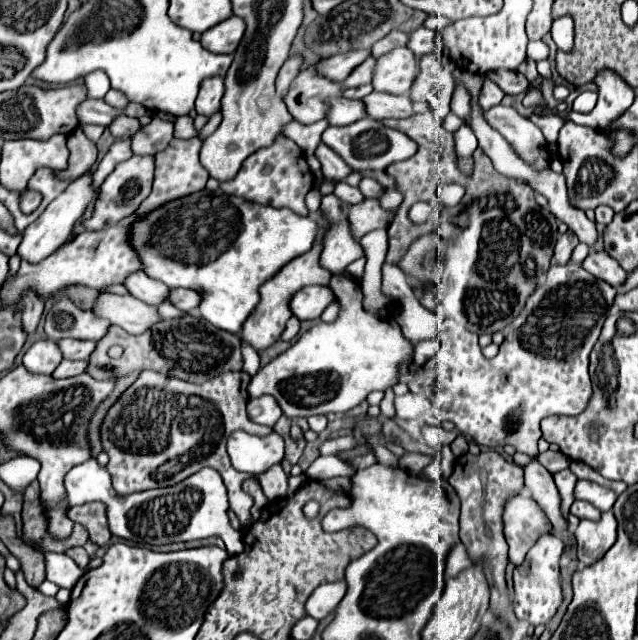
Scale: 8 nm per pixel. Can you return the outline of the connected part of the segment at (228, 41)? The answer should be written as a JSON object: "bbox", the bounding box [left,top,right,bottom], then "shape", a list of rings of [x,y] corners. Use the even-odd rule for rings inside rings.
{"bbox":[200,16,246,54],"shape":[[[230,16],[216,26],[208,28],[202,32],[200,44],[210,50],[210,52],[220,52],[220,54],[232,54],[242,40],[242,34],[246,30],[246,24],[238,16]]]}

